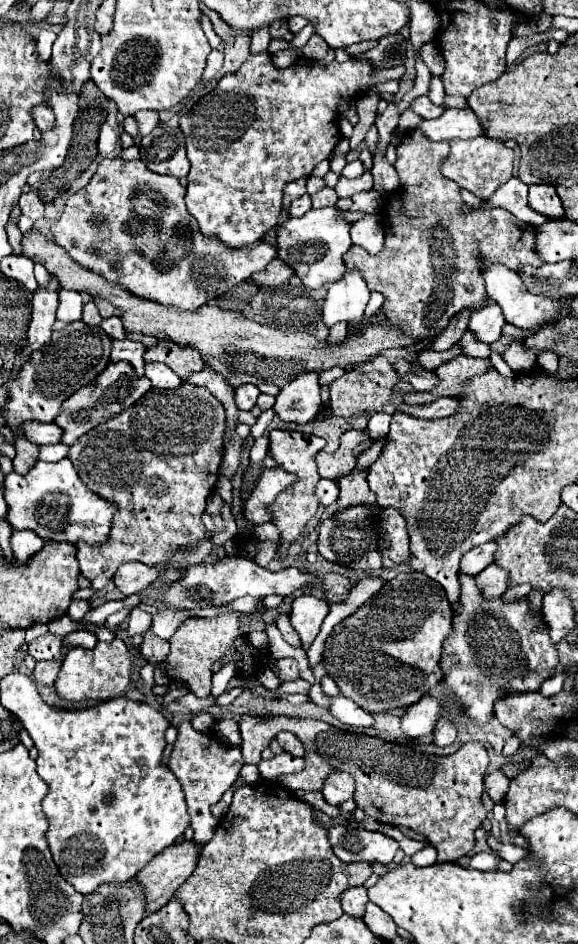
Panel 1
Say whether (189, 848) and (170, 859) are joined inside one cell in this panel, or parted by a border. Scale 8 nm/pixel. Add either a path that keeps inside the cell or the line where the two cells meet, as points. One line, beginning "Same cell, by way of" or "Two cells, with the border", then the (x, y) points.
Same cell, by way of (179, 851)

